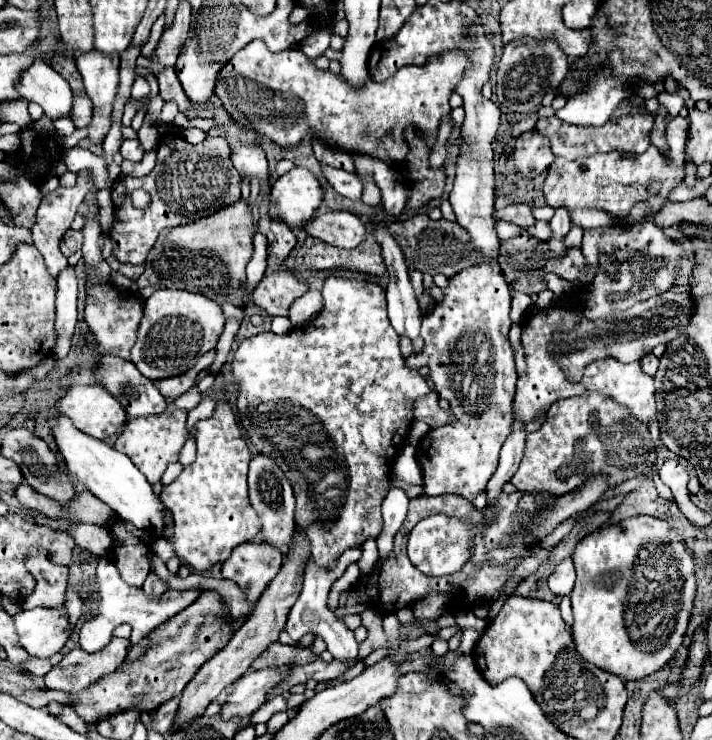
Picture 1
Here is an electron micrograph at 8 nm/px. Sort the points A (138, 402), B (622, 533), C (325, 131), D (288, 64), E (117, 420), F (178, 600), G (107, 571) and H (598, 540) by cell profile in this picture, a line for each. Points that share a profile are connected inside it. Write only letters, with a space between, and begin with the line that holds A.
A
B H
C D
E
F G

